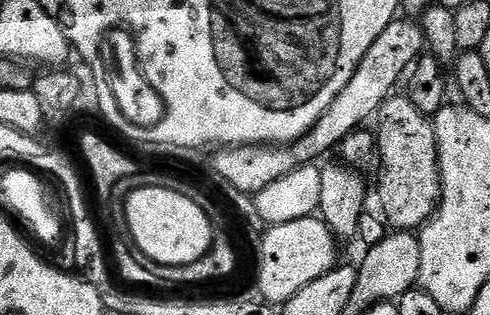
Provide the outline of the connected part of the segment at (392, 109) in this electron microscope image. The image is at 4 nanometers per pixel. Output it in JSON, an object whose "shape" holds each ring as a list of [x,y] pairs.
{"shape":[[[393,94],[380,108],[379,119],[384,119],[378,131],[378,158],[380,156],[380,208],[383,219],[396,230],[419,230],[436,215],[444,195],[440,183],[440,151],[436,125],[406,94]]]}

